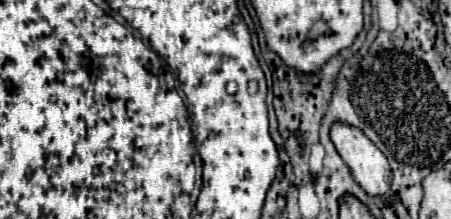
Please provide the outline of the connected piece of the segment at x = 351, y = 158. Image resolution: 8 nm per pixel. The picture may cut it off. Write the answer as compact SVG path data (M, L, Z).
M334 122L330 138L342 160L350 166L354 180L370 196L382 196L390 190L388 160L362 130L344 122Z

